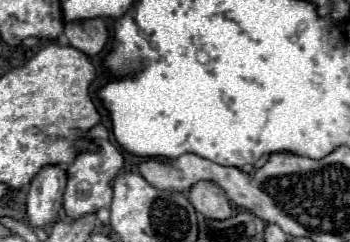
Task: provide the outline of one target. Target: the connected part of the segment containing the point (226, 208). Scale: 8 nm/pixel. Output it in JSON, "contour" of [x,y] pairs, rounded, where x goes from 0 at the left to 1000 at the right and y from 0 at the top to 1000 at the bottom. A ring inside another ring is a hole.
{"contour":[[[569,748],[540,781],[540,831],[591,905],[654,905],[666,880],[643,789],[609,748]]]}

